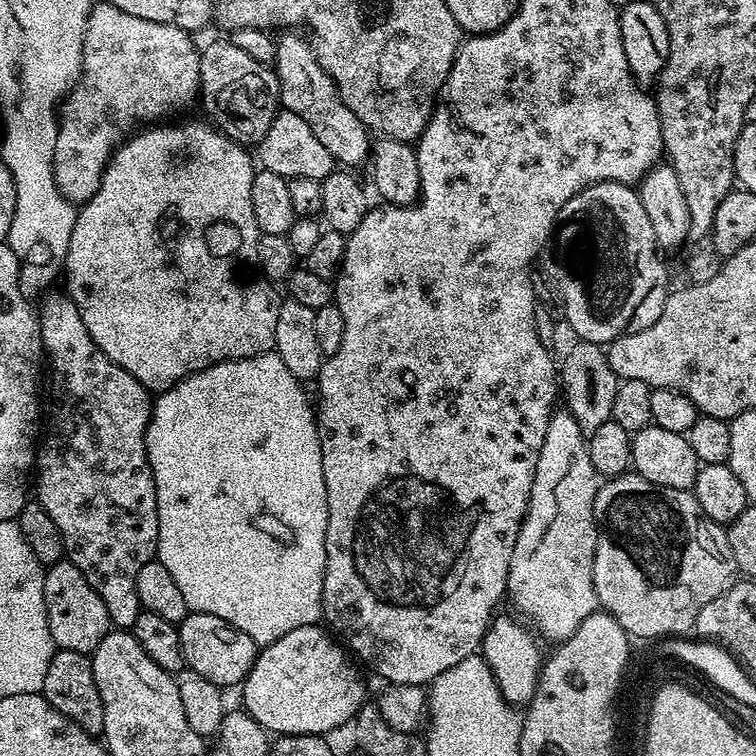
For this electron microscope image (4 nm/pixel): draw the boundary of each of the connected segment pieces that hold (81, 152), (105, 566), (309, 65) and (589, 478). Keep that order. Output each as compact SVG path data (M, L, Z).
M110 2L93 3L92 13L88 15L86 22L80 79L64 97L58 109L60 125L58 138L54 142L56 185L73 204L83 205L98 190L108 159L133 129L145 122L159 121L167 117L164 116L167 112L184 108L192 99L197 99L200 91L201 49L198 44L196 48L192 40L195 39L178 26L150 22L146 18L134 18L134 14L126 14Z
M56 292L50 293L45 298L44 305L39 305L38 315L40 317L40 341L44 344L46 364L47 367L48 364L52 367L52 400L56 403L56 409L53 410L52 417L48 420L48 433L45 436L43 433L38 444L34 461L34 496L42 506L42 510L46 510L46 514L50 514L50 518L56 523L58 530L62 530L65 557L74 566L78 566L78 570L82 570L82 574L86 574L86 582L90 582L90 586L94 586L94 590L102 598L102 602L106 602L109 621L117 629L130 630L134 626L138 614L142 611L138 598L138 570L142 570L142 566L146 566L146 562L154 559L158 542L156 483L152 477L152 468L148 464L148 424L152 420L154 400L149 389L145 388L142 382L138 382L138 378L134 378L134 374L122 370L122 366L118 366L110 358L106 358L106 354L102 354L102 350L96 345L94 338L90 338L74 302L68 299L67 295L60 293L59 296Z
M284 30L275 37L274 71L280 87L280 107L285 112L298 114L298 118L302 118L306 126L310 126L310 131L318 137L322 146L326 146L326 150L330 150L337 165L356 170L356 167L363 160L365 163L370 156L369 129L356 117L354 110L350 110L350 106L342 102L336 83L332 81L330 74L326 74L326 70L322 70L311 43L305 37L303 40L299 34L301 35L296 30Z
M567 410L553 411L550 426L546 426L546 442L538 454L528 512L520 523L518 542L514 542L506 585L507 599L516 603L519 615L545 641L569 640L574 630L597 611L592 577L598 535L592 507L597 487L598 477L580 423Z

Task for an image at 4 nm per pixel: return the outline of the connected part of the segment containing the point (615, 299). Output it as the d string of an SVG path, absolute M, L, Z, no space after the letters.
M603 180L576 192L574 198L562 206L552 226L543 267L555 285L559 303L565 306L565 319L574 326L579 339L607 346L627 332L637 332L658 322L670 295L668 272L659 255L650 218L646 218L646 210L642 210L639 191L613 180Z

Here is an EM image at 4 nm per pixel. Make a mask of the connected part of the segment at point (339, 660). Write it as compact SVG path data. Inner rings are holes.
M307 624L298 630L290 630L290 634L282 634L278 642L265 644L257 651L254 666L242 685L244 691L242 708L243 711L249 712L269 734L324 736L335 728L342 727L347 720L349 723L355 717L356 711L364 707L366 703L364 684L356 673L357 665L344 657L345 649L327 631L325 632L316 624Z

